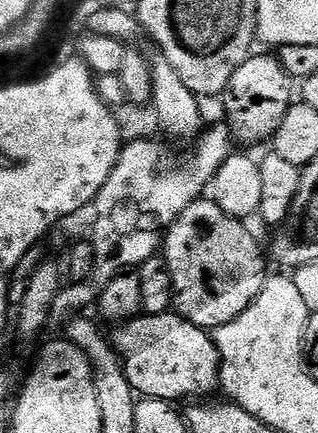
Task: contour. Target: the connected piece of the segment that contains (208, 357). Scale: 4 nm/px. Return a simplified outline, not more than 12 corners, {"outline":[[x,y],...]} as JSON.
{"outline":[[174,310],[139,314],[112,343],[139,397],[219,391],[218,348]]}

